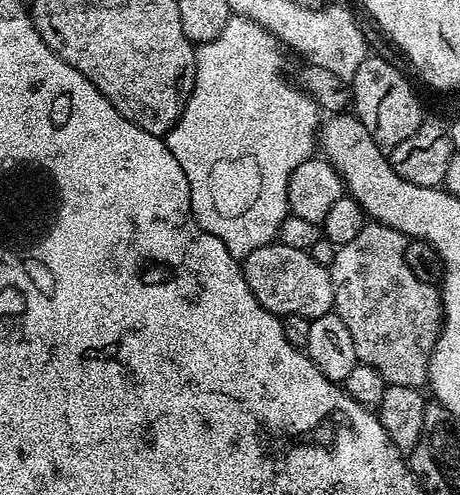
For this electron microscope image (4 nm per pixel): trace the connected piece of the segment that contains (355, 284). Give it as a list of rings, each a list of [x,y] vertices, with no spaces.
[[[366,222],[352,242],[336,248],[329,266],[334,287],[333,311],[348,326],[356,345],[359,364],[372,366],[392,386],[421,389],[430,374],[430,359],[439,334],[442,333],[442,294],[433,283],[420,281],[405,261],[408,238],[387,224]]]

